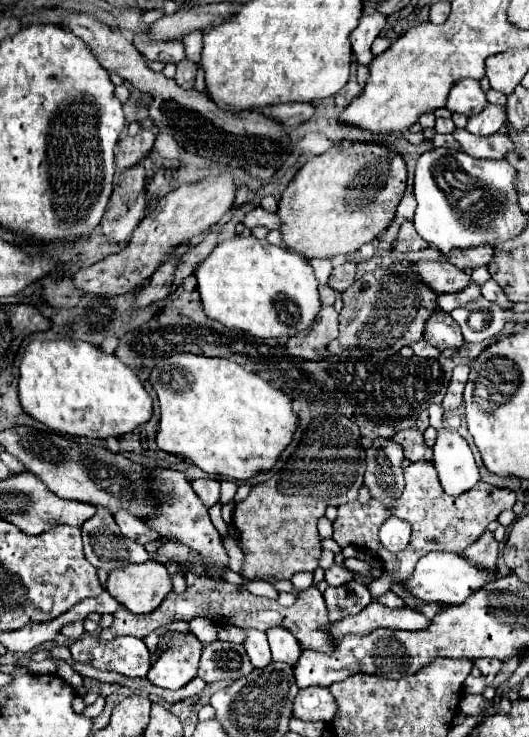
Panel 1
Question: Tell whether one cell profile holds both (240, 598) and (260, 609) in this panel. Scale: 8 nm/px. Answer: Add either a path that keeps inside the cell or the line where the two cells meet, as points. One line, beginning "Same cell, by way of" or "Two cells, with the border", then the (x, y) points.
Same cell, by way of (251, 599)

